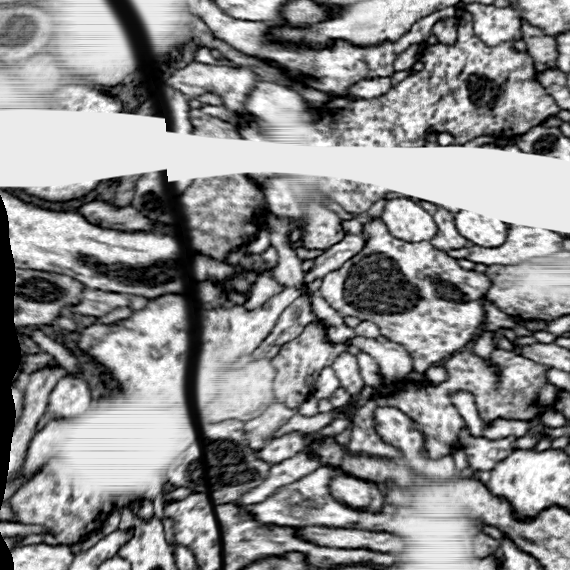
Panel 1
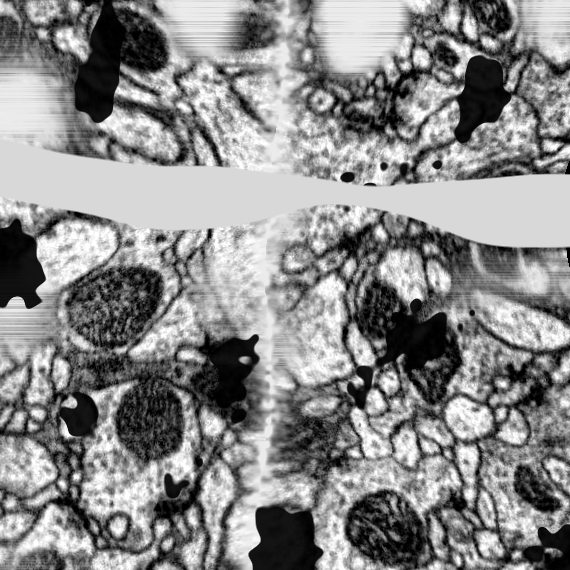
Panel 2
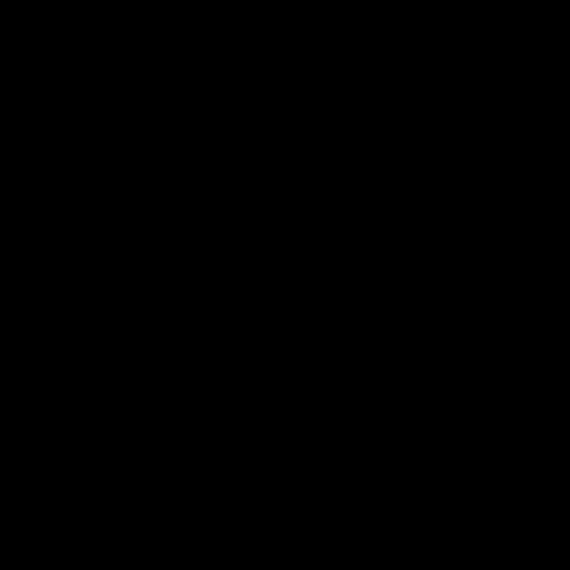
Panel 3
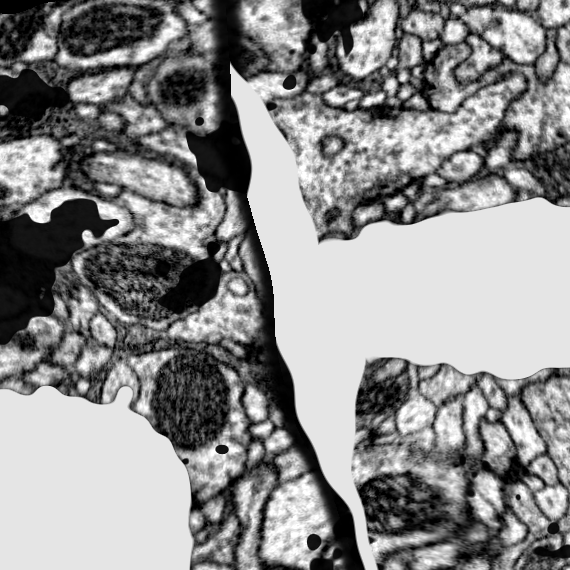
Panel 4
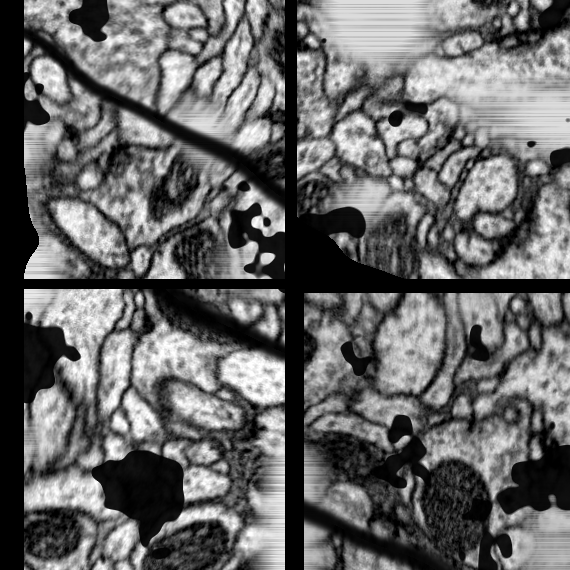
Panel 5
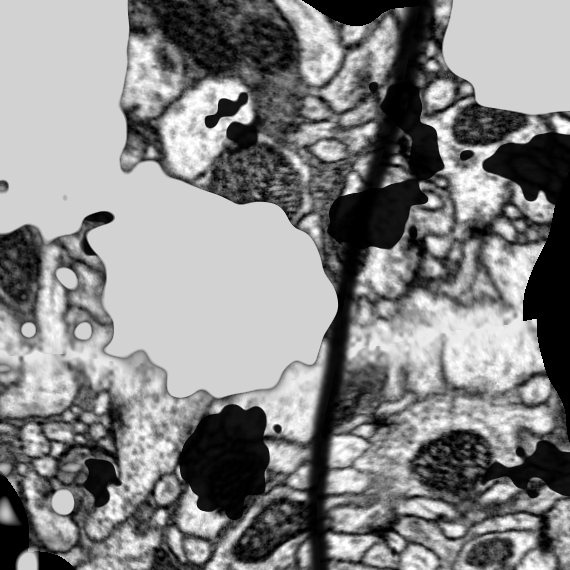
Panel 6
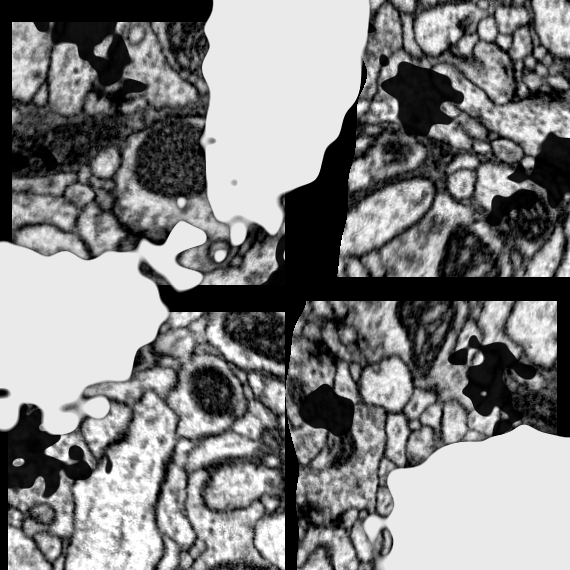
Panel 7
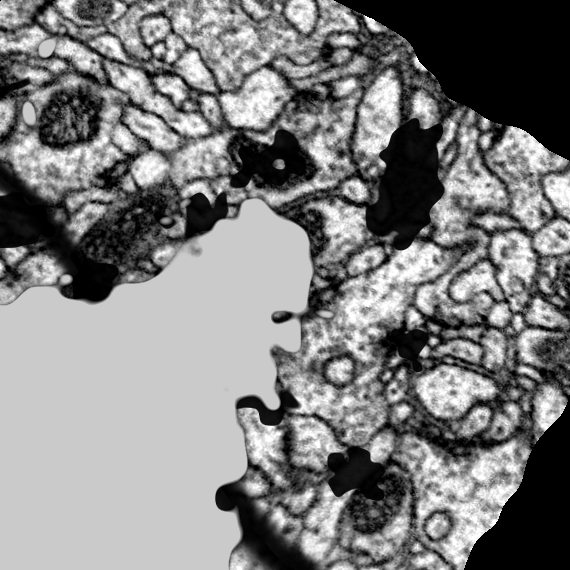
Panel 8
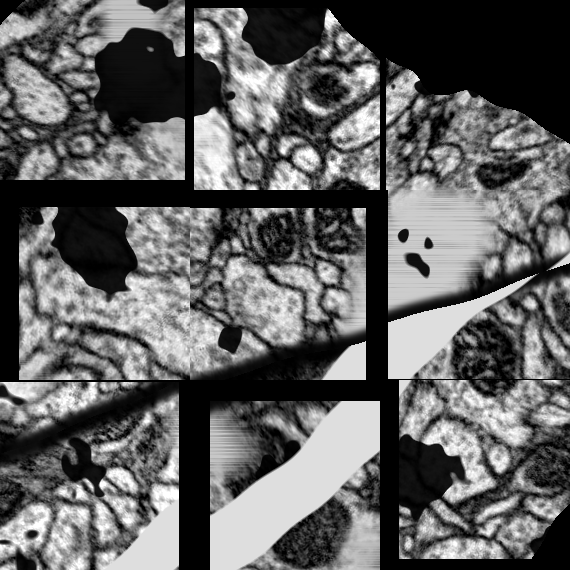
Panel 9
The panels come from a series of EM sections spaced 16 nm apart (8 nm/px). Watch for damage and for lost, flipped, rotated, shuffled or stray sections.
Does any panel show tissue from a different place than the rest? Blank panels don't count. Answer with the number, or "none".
1

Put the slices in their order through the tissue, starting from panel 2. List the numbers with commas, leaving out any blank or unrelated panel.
2, 9, 7, 6, 4, 8, 5

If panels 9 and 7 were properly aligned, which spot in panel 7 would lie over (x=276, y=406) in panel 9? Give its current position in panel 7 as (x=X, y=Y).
(x=126, y=138)

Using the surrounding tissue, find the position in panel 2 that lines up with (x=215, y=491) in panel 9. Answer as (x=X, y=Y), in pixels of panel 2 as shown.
(x=109, y=396)

